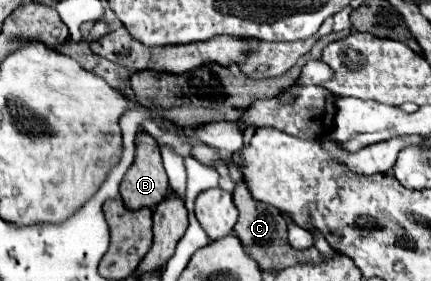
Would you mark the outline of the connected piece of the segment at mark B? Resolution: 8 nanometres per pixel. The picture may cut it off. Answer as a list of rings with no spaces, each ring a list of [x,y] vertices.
[[[137,136],[137,158],[121,182],[121,200],[127,210],[155,208],[167,198],[169,184],[161,162],[157,142],[147,136]]]

